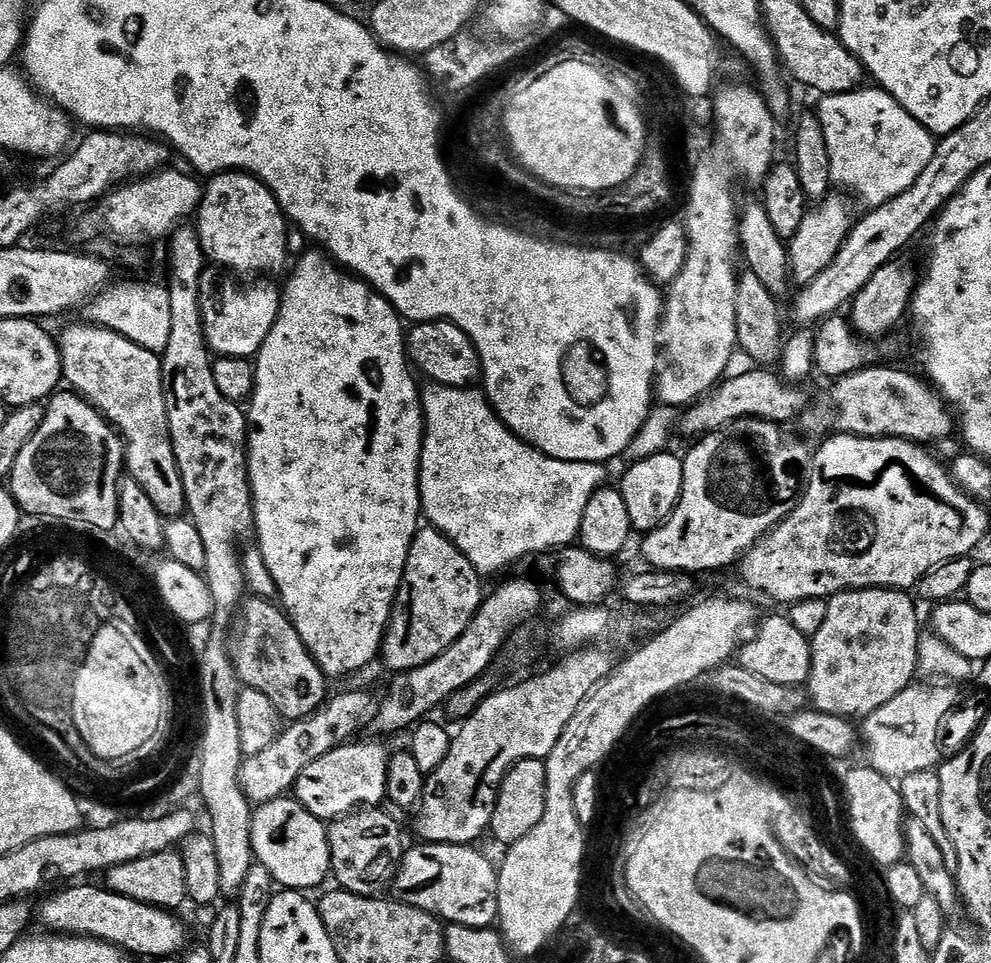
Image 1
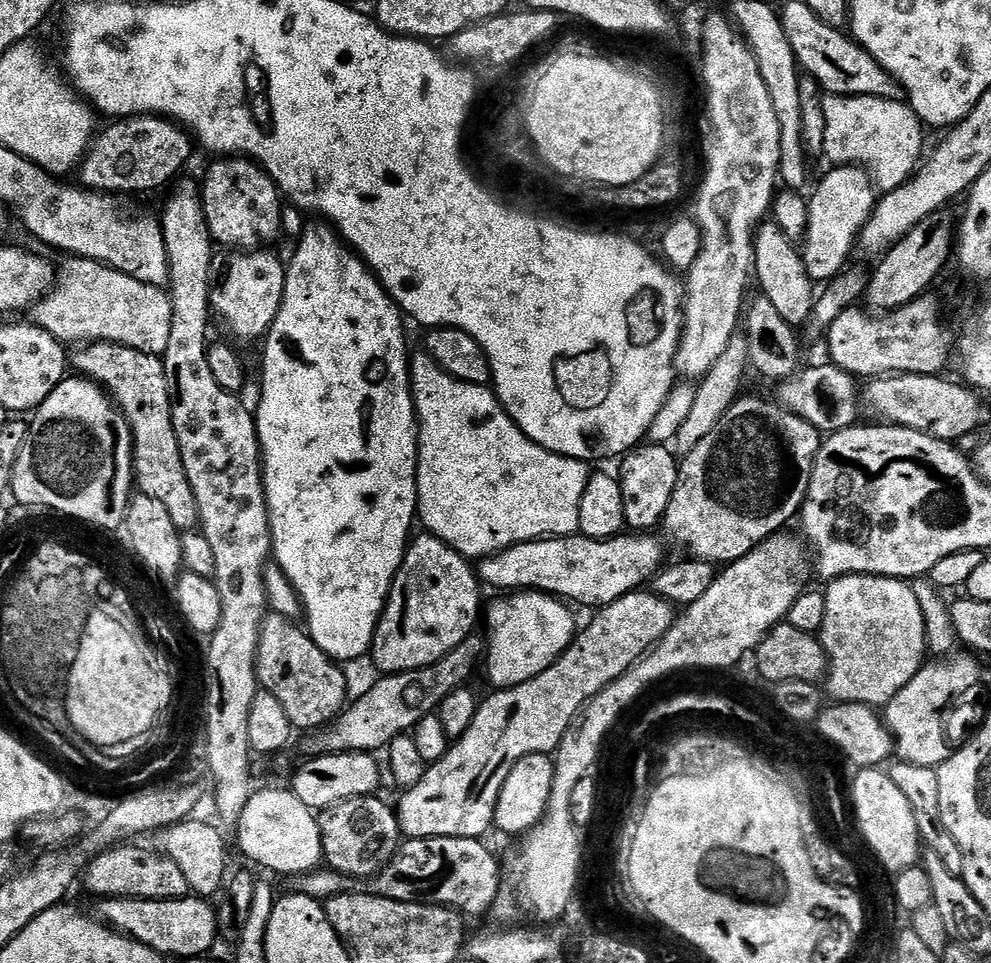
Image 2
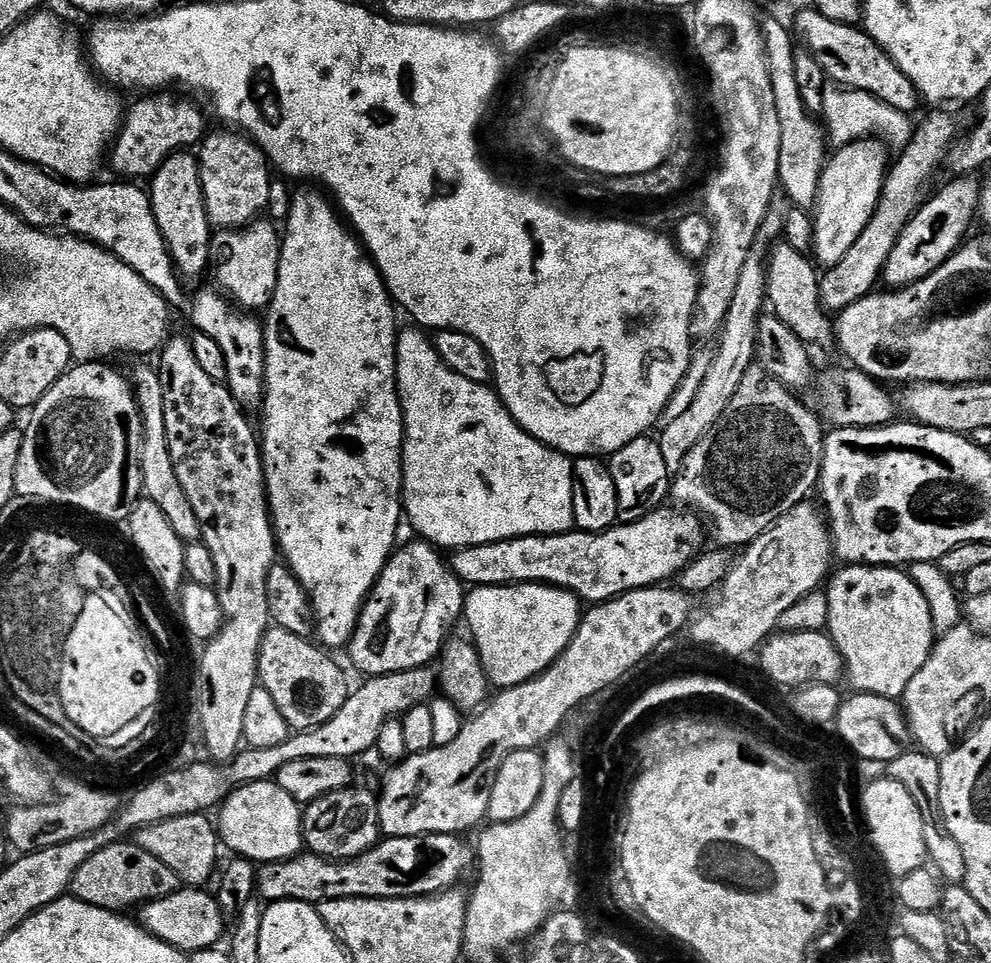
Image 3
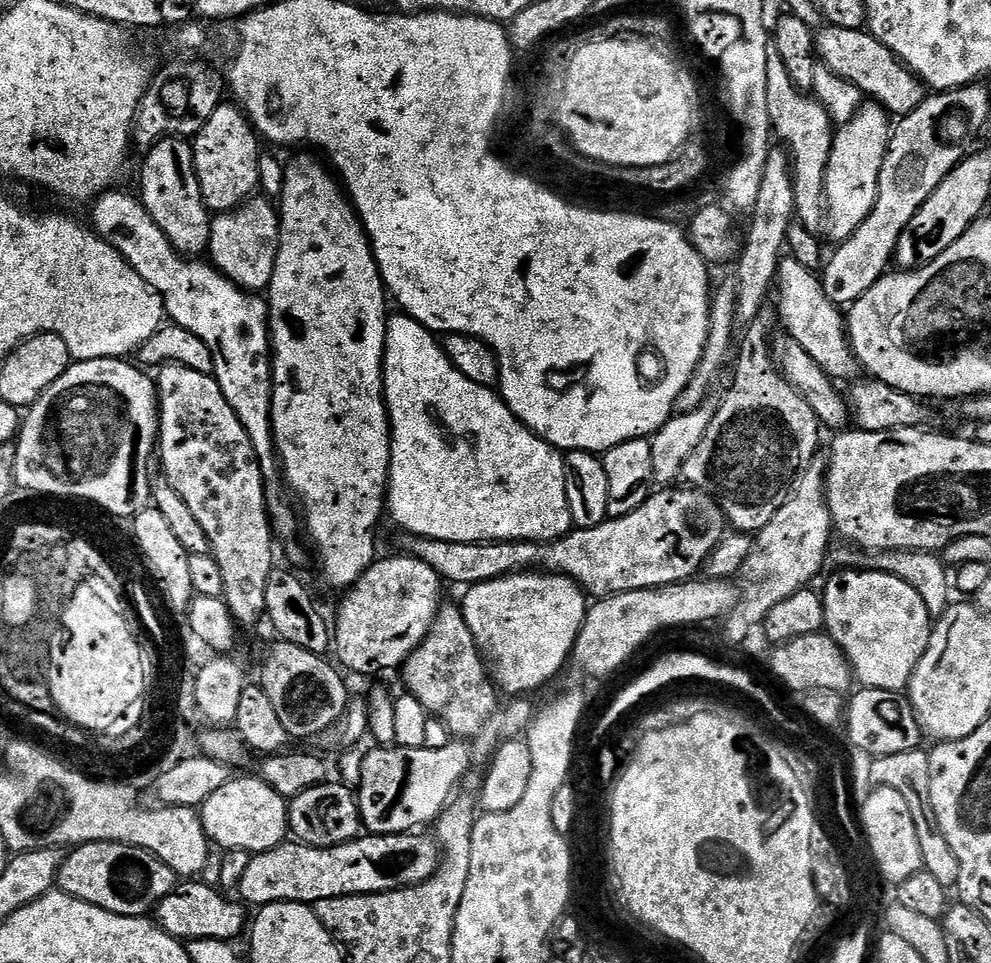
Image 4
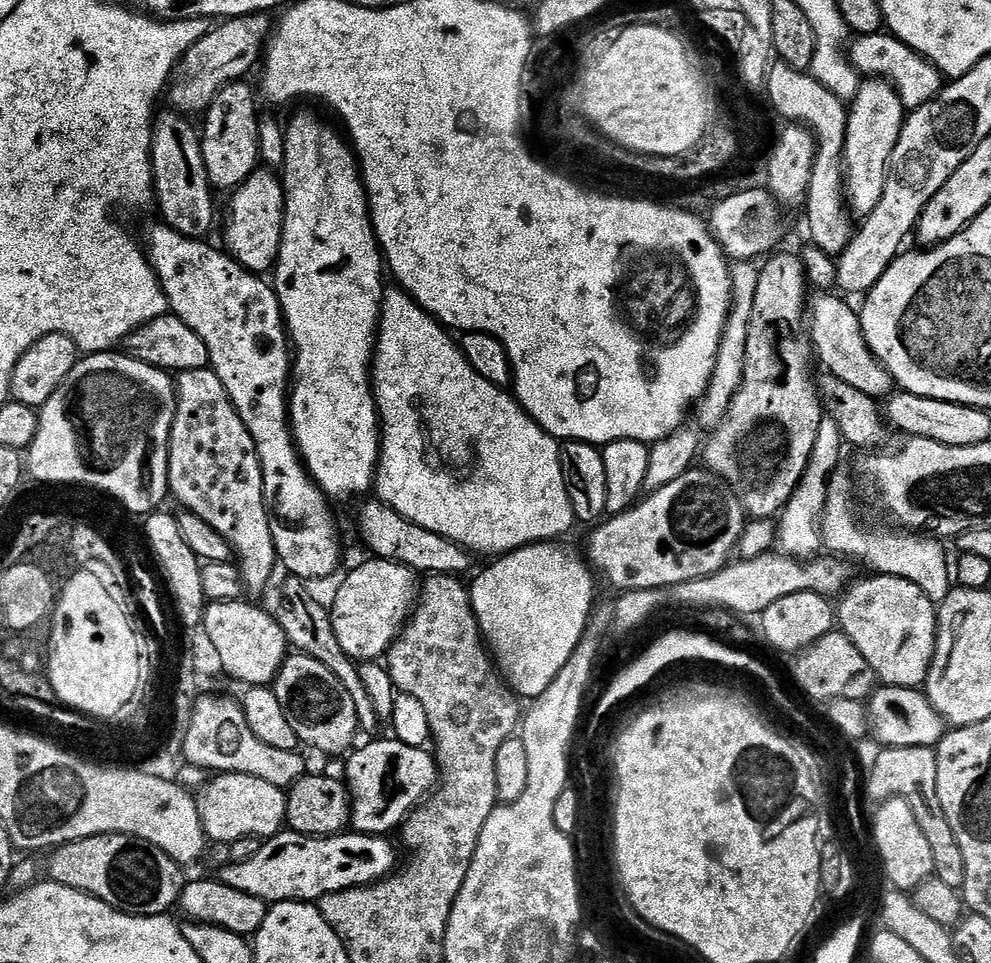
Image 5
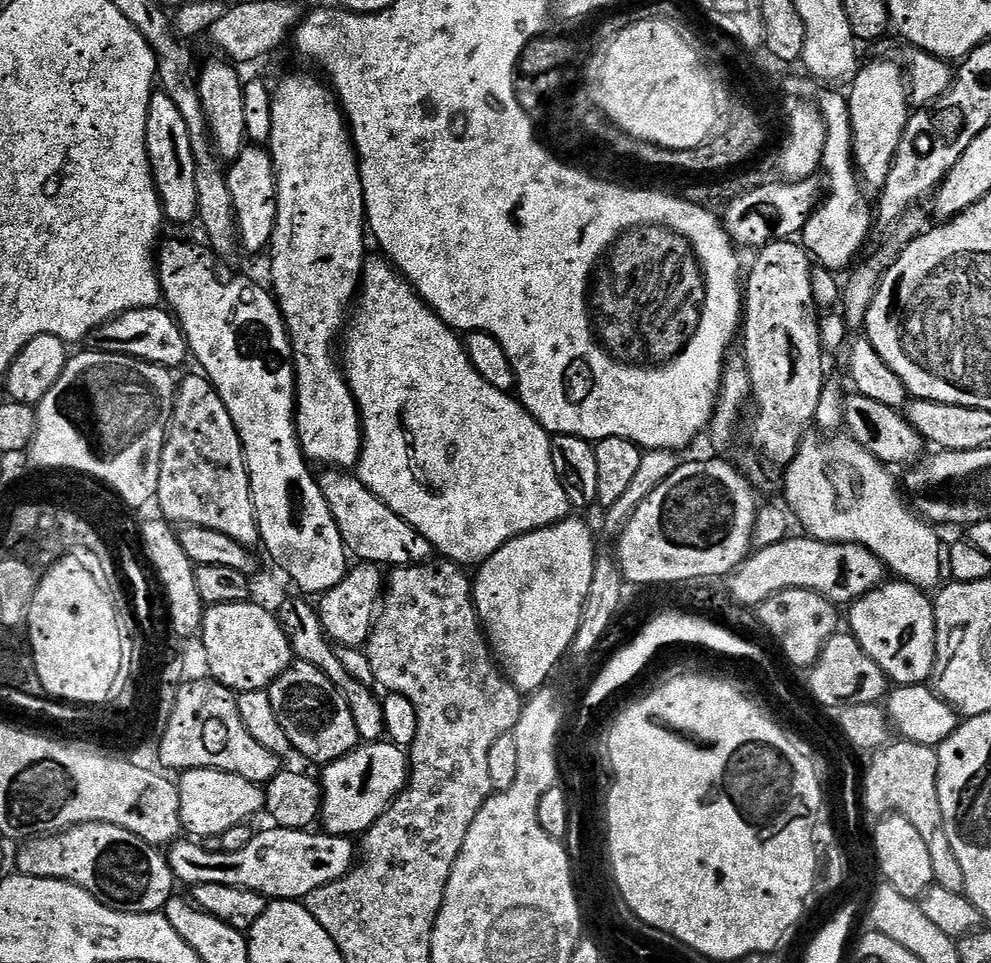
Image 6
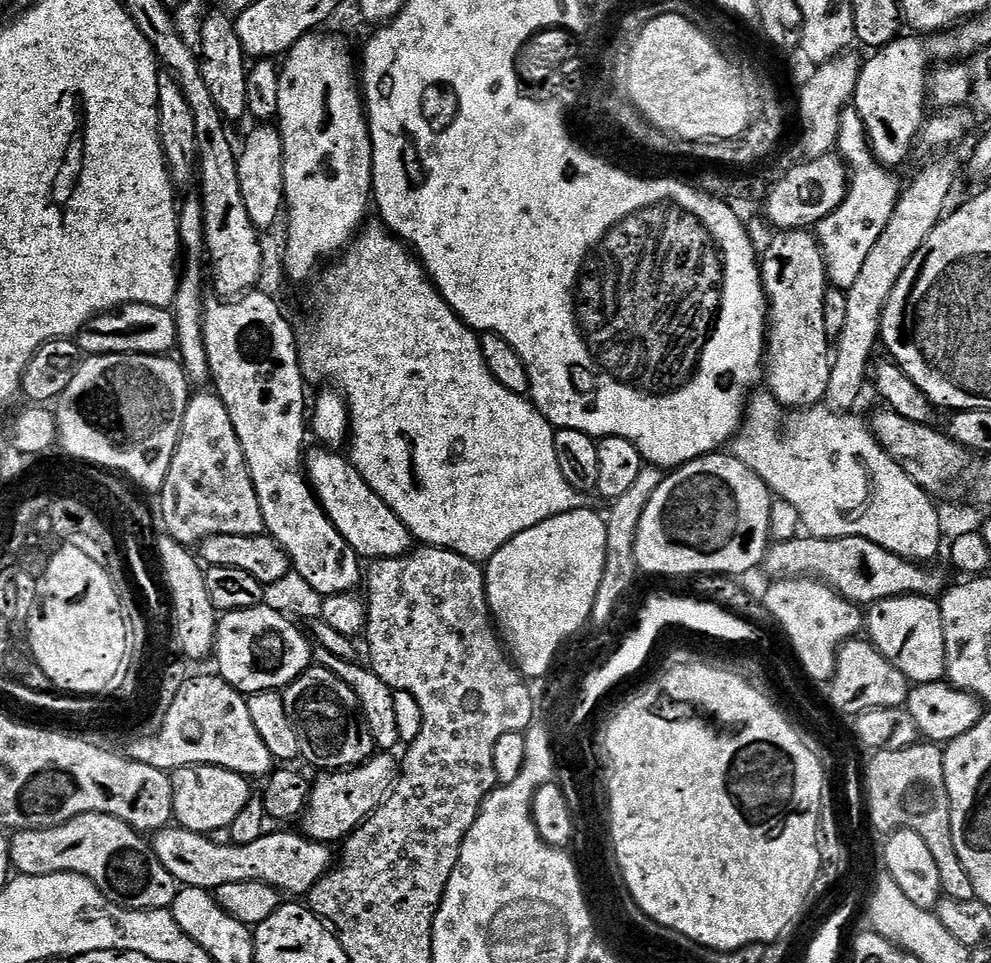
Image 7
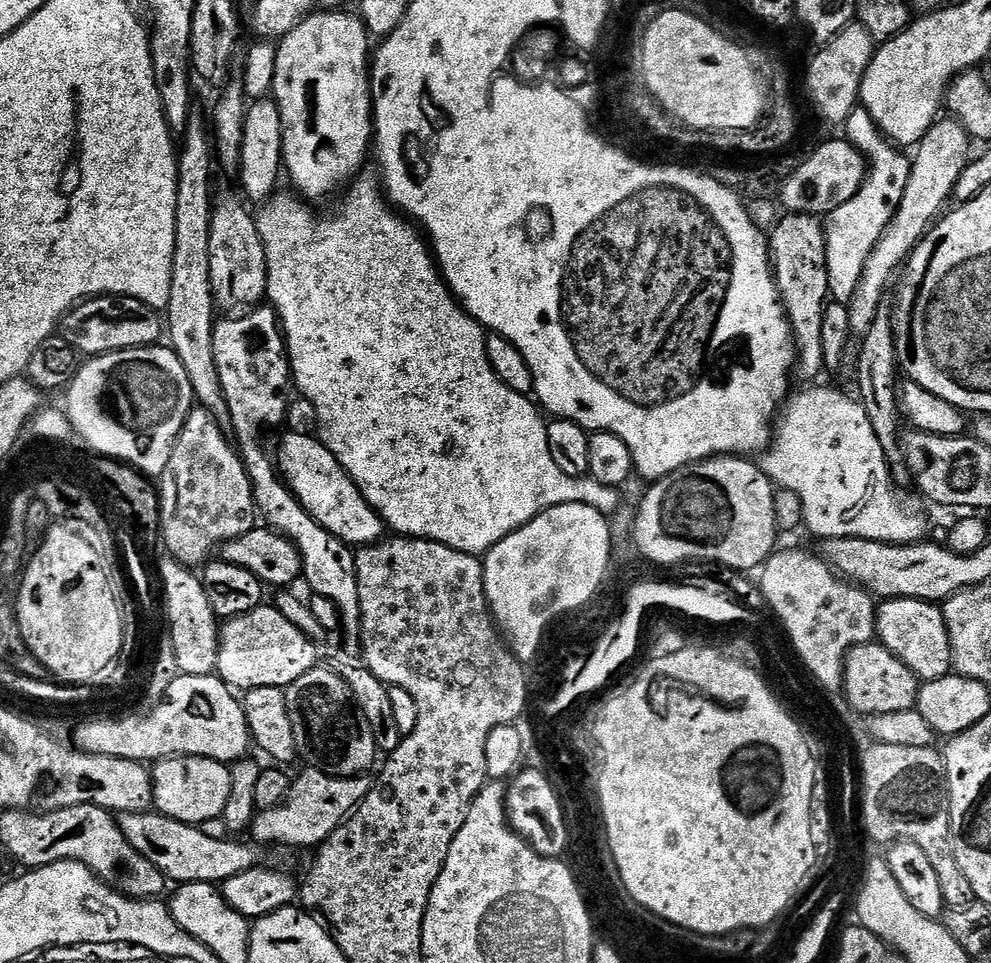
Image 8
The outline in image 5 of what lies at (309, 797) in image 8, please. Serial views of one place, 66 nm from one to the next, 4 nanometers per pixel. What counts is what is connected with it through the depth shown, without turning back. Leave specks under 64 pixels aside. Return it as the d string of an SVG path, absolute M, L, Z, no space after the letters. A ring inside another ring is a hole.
M395 738L387 739L376 740L365 748L357 747L347 757L350 824L355 831L370 836L395 833L438 784L438 765L431 751L406 746Z

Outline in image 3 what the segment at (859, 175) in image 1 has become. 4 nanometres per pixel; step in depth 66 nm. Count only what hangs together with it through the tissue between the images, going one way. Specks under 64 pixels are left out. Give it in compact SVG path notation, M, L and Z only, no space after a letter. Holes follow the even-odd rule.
M839 86L825 87L822 120L826 125L827 139L829 141L832 139L836 146L855 144L857 140L875 138L884 141L885 145L893 149L896 147L896 150L900 150L912 141L914 131L913 121L908 121L911 120L909 113L894 110L894 106L885 106L881 100L865 92Z

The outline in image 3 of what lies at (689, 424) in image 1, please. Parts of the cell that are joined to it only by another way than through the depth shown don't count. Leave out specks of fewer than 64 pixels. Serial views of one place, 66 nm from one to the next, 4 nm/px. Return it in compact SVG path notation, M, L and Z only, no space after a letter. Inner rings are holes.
M843 366L828 368L817 375L811 403L814 411L829 429L838 428L884 428L897 419L898 400L887 392L881 381L875 380L861 368Z

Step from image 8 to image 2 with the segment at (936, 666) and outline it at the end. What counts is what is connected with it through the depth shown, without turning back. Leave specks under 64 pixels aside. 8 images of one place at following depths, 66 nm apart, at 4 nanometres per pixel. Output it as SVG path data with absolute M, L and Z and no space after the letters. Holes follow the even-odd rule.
M840 576L831 581L824 592L826 618L822 622L818 639L828 656L826 685L833 701L841 704L888 704L918 674L926 660L926 626L922 606L907 580L895 580L889 576Z

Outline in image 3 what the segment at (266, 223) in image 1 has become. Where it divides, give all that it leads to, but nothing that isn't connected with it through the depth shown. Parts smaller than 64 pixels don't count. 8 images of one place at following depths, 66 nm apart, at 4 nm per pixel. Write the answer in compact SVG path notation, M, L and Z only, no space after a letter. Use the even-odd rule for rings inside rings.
M220 130L218 134L209 133L201 141L198 150L200 162L200 181L203 184L204 205L207 208L208 221L216 230L239 230L247 228L257 221L268 209L272 172L268 157L255 143L243 133L232 130Z

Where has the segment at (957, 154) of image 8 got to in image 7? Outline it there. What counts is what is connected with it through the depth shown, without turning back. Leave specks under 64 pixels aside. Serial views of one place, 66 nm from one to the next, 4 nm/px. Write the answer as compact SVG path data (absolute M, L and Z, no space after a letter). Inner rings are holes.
M948 160L941 164L928 164L901 191L894 214L890 216L881 237L862 264L854 286L847 289L845 325L834 342L830 382L827 383L827 393L823 399L826 408L847 413L855 409L853 406L862 392L870 356L879 341L880 320L885 302L910 258L918 252L922 242L945 215L955 176L956 172Z

